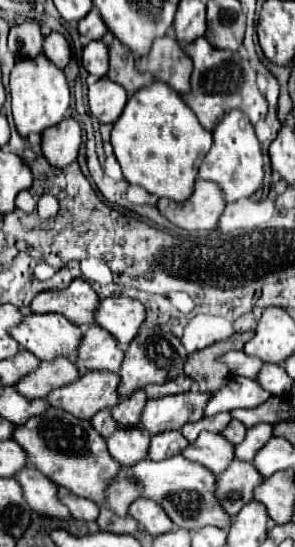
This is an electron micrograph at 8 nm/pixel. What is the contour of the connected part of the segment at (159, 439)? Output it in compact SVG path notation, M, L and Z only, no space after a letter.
M161 432L161 434L155 434L151 438L151 444L149 444L149 458L159 462L163 458L177 456L177 454L181 454L181 450L187 444L189 442L183 438L181 432Z

